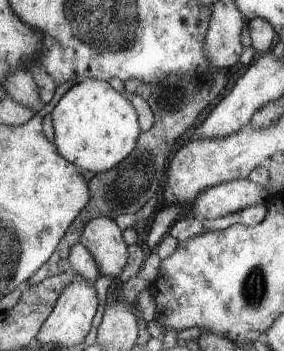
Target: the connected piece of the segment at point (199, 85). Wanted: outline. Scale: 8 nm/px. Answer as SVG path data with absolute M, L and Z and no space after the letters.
M211 69L204 75L194 74L184 78L180 74L168 74L154 84L146 84L136 78L125 81L125 92L137 94L148 102L153 112L154 124L150 130L142 131L140 140L137 141L137 148L120 165L106 172L96 173L88 181L92 200L86 204L86 208L76 216L72 226L64 233L54 254L26 281L28 286L38 284L45 278L58 276L62 272L73 272L68 254L70 248L79 243L81 232L90 220L99 216L116 218L120 214L134 214L153 196L161 194L165 184L165 170L168 169L174 144L180 141L182 134L188 132L188 128L196 124L200 112L204 112L208 106L212 106L218 100L220 92L228 84L225 73L225 71Z

